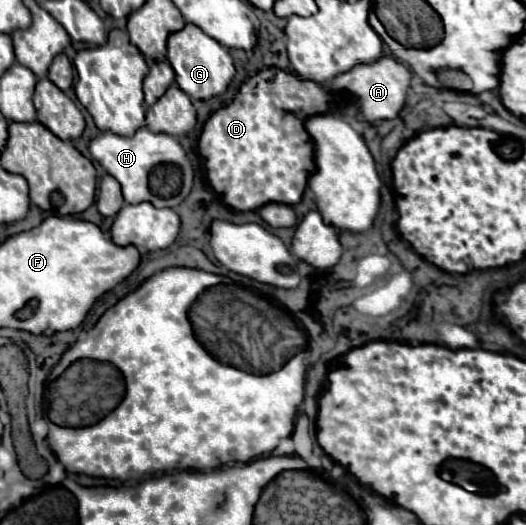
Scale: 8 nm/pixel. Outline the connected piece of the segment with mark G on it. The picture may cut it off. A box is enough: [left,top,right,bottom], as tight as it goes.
[168,24,234,100]

